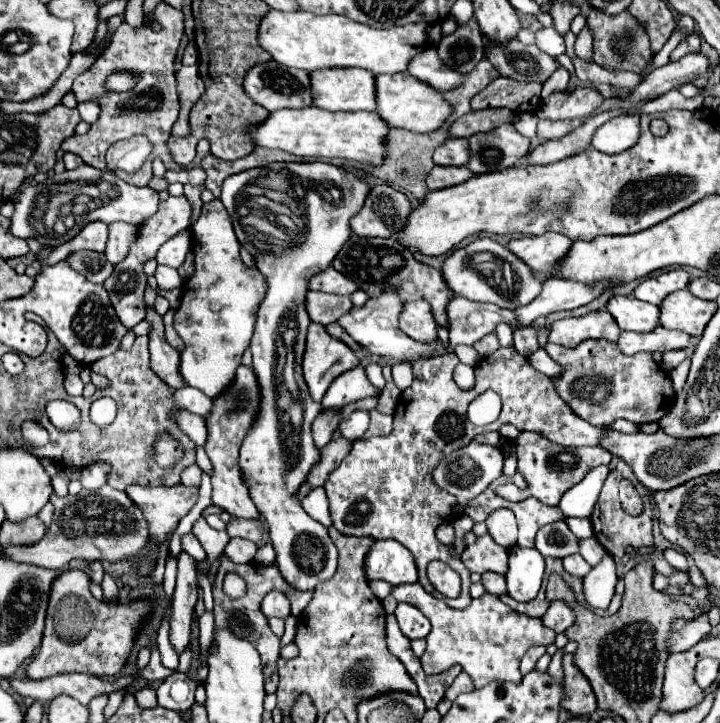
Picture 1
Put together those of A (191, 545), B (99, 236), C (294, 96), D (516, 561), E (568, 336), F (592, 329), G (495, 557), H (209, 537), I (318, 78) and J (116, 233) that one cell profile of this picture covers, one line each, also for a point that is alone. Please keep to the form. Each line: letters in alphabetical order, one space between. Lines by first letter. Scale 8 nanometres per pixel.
A
B
C
D
E F
G
H
I
J

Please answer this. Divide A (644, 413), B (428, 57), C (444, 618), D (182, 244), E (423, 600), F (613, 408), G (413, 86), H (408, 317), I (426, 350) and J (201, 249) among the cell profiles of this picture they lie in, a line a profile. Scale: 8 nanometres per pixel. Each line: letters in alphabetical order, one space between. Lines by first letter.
A F
B
C E
D
G
H
I
J

